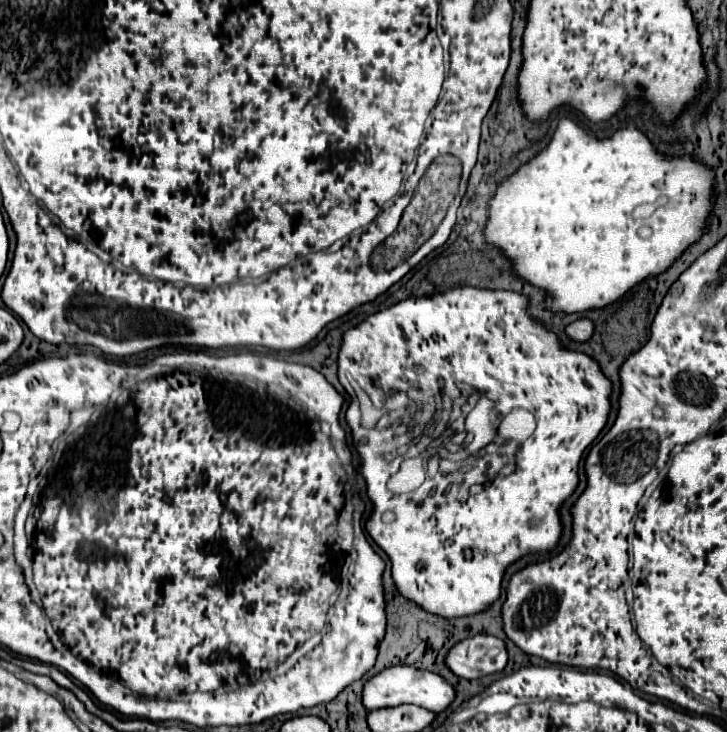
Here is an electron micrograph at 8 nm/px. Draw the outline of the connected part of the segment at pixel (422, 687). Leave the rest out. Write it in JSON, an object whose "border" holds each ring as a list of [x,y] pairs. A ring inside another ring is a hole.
{"border":[[[412,665],[388,667],[388,669],[380,671],[378,675],[374,675],[372,679],[368,679],[362,689],[362,705],[366,707],[366,711],[376,711],[376,709],[384,709],[384,707],[410,703],[410,705],[418,705],[422,709],[428,709],[432,713],[440,713],[452,701],[454,701],[454,689],[446,679],[442,679],[436,673],[416,669]]]}

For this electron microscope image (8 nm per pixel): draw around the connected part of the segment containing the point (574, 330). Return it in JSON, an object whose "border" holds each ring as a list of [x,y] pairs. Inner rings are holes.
{"border":[[[578,319],[578,321],[574,321],[574,323],[570,323],[566,327],[566,335],[572,341],[580,341],[580,343],[588,341],[590,335],[592,335],[592,331],[594,331],[594,325],[592,325],[590,319]]]}

